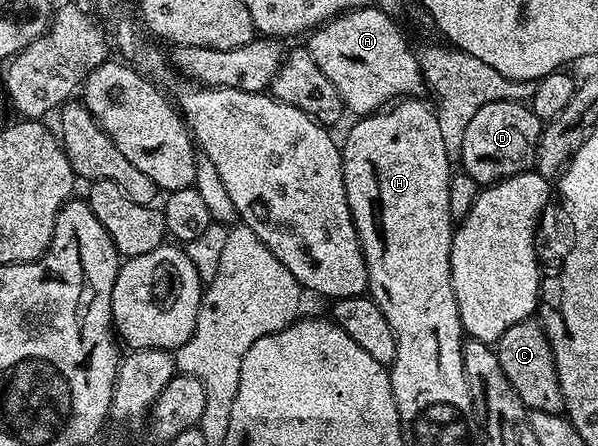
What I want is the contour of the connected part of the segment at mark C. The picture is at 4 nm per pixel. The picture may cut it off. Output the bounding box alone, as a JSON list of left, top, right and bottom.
[497,319,564,413]

